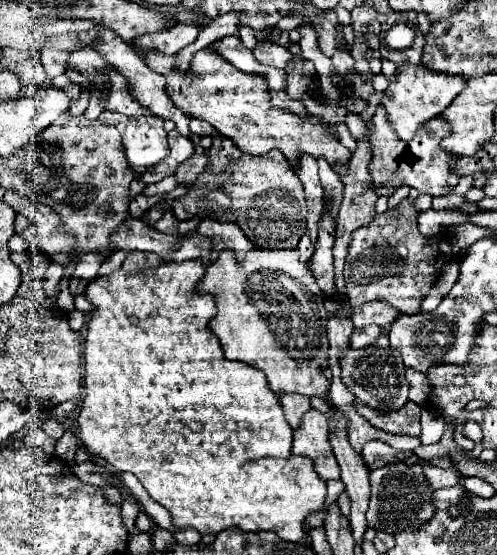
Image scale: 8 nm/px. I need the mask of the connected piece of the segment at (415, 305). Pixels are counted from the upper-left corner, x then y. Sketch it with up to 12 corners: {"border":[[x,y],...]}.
{"border":[[415,201],[353,231],[351,305],[413,315],[465,251],[419,233]]}

